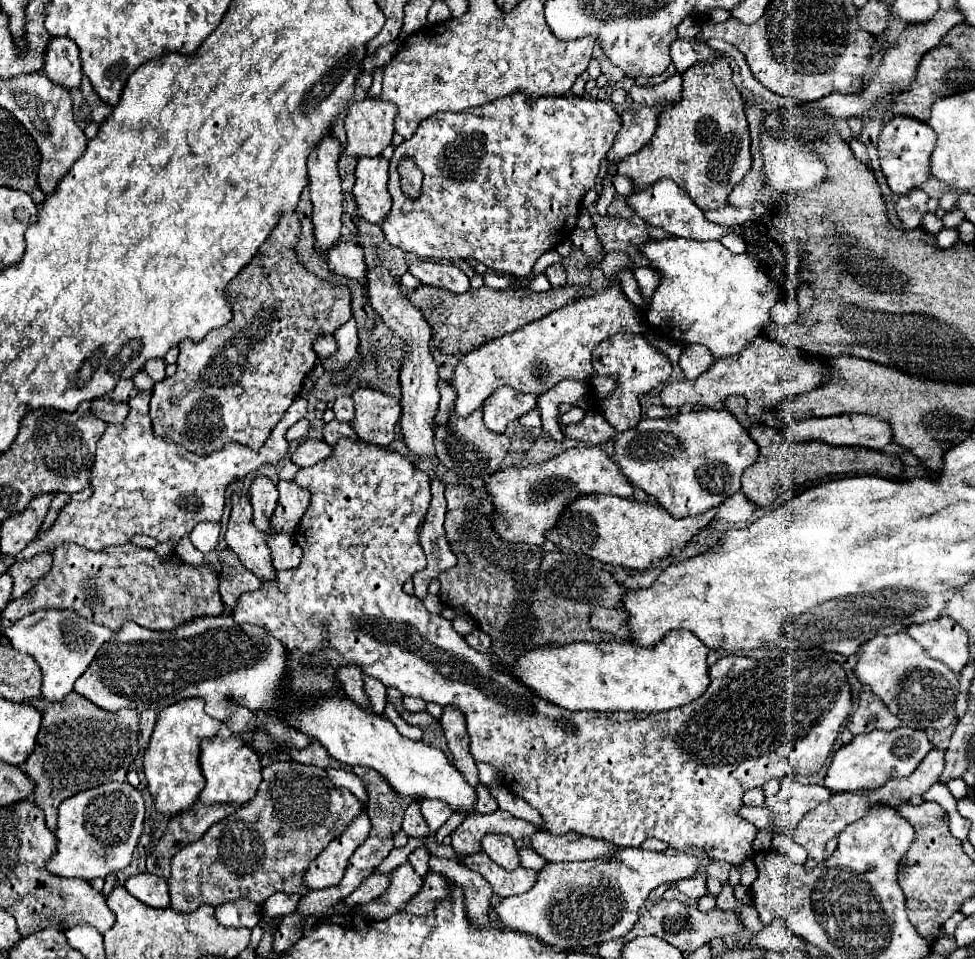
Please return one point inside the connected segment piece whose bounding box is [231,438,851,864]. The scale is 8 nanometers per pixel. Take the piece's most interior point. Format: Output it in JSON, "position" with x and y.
{"position":[624,777]}

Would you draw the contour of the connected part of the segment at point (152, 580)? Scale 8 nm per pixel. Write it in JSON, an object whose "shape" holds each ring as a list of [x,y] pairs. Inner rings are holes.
{"shape":[[[131,542],[99,552],[91,552],[77,544],[61,544],[53,552],[53,568],[37,582],[37,586],[23,598],[11,600],[5,606],[1,612],[1,628],[7,628],[41,608],[69,608],[97,624],[105,624],[113,632],[125,622],[135,622],[157,632],[169,632],[195,618],[221,616],[223,602],[217,584],[217,572],[207,564],[195,568],[177,554],[161,558],[153,550],[137,548]]]}

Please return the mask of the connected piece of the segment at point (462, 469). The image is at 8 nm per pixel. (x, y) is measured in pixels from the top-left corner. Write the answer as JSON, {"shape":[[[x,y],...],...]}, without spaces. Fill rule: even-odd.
{"shape":[[[473,412],[467,418],[449,418],[447,424],[435,428],[435,450],[437,458],[445,464],[447,470],[453,470],[459,476],[483,478],[491,476],[503,462],[509,448],[509,438],[505,434],[493,436],[483,424],[483,412]]]}

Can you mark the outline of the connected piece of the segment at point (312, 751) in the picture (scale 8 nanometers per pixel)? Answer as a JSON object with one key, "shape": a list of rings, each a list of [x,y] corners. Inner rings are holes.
{"shape":[[[317,740],[313,744],[309,744],[305,750],[285,750],[285,752],[295,762],[301,762],[301,764],[315,764],[319,768],[327,768],[327,766],[337,768],[337,760],[333,760],[333,756],[329,756],[325,746],[321,746]]]}

